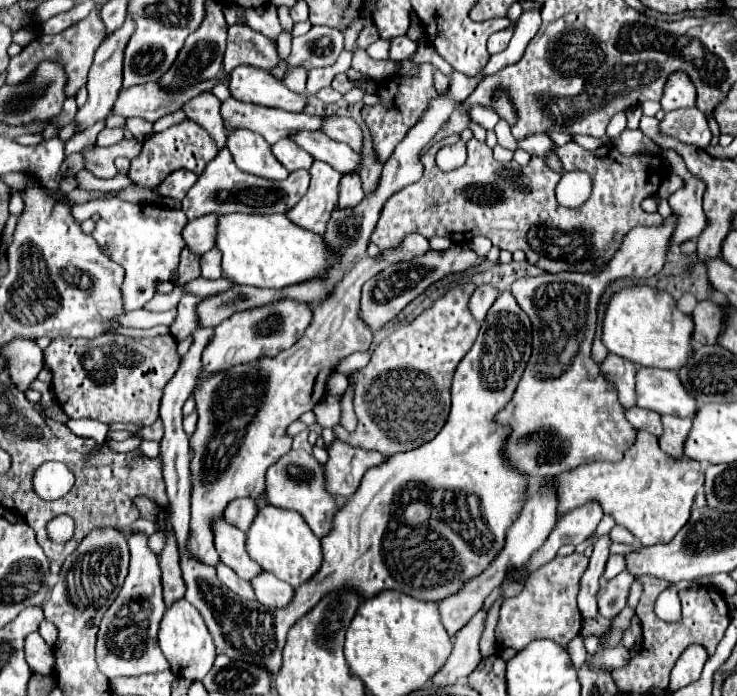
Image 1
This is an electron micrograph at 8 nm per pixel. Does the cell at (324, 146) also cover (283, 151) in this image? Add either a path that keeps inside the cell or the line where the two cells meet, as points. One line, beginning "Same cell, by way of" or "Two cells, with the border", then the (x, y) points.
Two cells, with the border (289, 138), (292, 139), (292, 141), (294, 141), (294, 143), (300, 149), (303, 149), (303, 152), (309, 153), (315, 160)

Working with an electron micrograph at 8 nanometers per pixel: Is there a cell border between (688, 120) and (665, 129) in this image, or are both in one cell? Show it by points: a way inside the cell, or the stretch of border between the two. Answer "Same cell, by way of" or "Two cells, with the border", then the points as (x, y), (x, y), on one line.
Same cell, by way of (676, 129)

